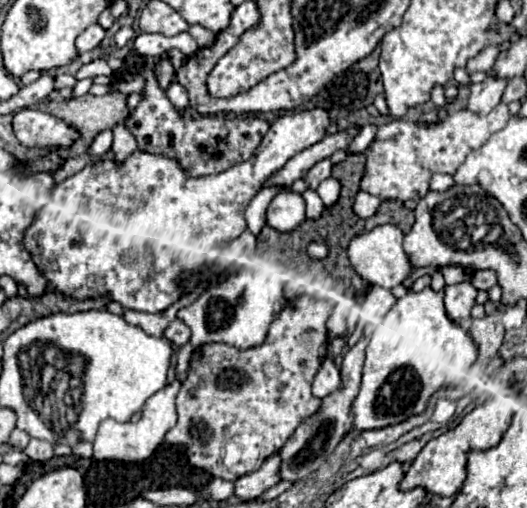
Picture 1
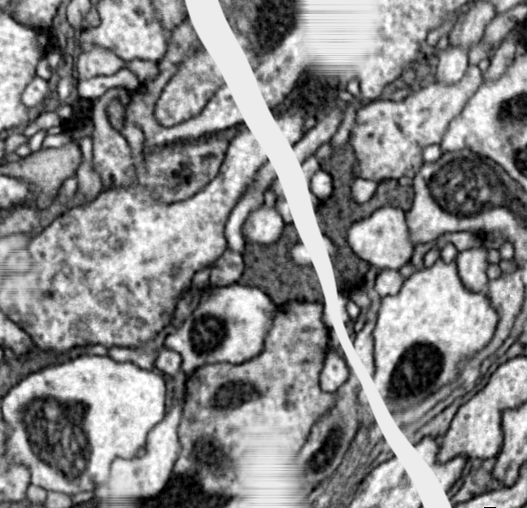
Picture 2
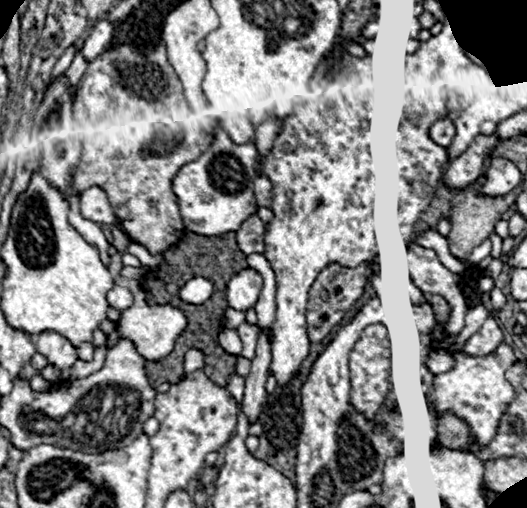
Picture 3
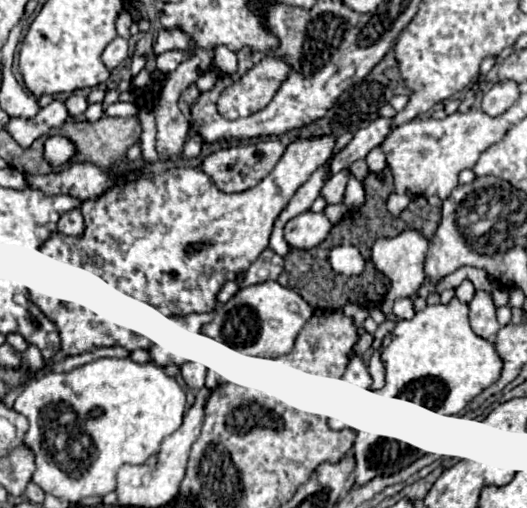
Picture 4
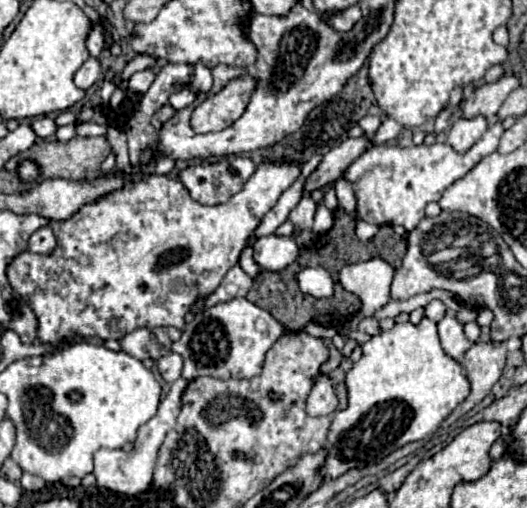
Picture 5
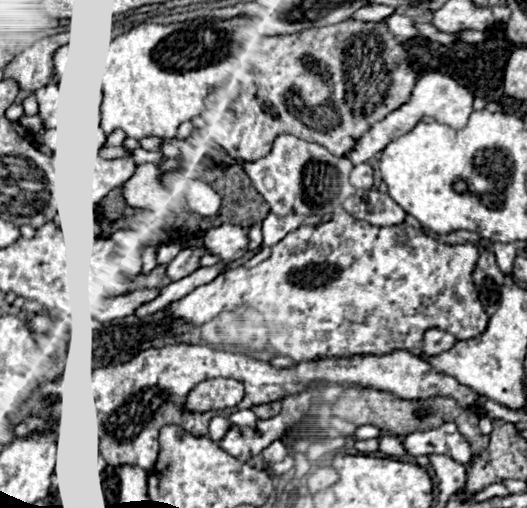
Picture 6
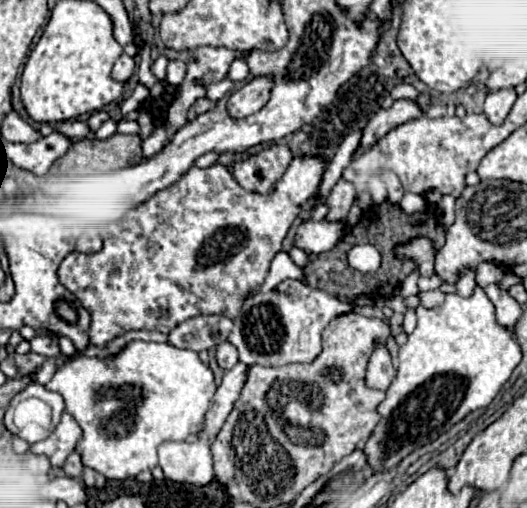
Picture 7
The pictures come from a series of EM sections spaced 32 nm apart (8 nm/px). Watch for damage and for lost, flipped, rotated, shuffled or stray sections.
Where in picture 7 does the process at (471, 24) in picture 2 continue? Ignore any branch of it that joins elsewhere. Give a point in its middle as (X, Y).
(516, 70)

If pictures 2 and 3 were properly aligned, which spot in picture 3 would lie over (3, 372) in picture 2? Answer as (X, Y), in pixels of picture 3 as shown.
(354, 34)

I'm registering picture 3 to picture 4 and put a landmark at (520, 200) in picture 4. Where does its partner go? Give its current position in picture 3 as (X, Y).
(92, 445)

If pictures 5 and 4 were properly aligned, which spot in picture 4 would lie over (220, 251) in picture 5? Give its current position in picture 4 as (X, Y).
(250, 237)

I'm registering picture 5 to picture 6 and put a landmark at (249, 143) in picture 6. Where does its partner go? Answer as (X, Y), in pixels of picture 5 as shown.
(290, 354)

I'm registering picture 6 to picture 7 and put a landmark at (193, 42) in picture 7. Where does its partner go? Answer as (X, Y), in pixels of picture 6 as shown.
(244, 469)

